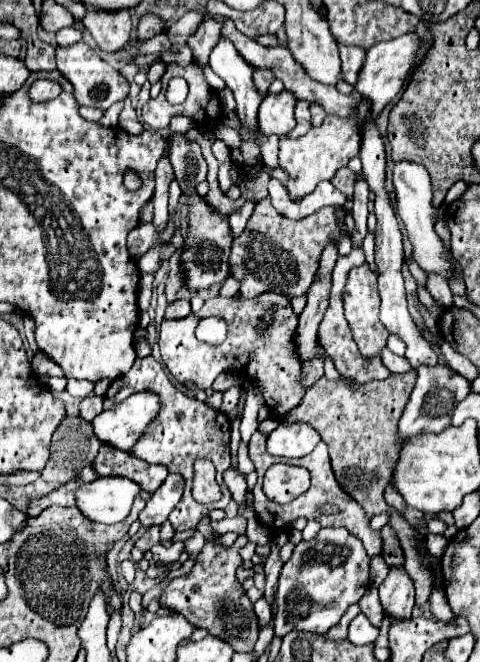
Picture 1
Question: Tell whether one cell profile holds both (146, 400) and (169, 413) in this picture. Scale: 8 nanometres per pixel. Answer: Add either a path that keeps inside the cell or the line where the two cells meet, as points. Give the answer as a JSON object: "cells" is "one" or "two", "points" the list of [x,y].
{"cells":"two","points":[[108,409],[123,402],[128,396],[142,390],[153,390],[156,394],[160,395],[160,415],[157,415],[151,426],[148,426],[139,442]]}

